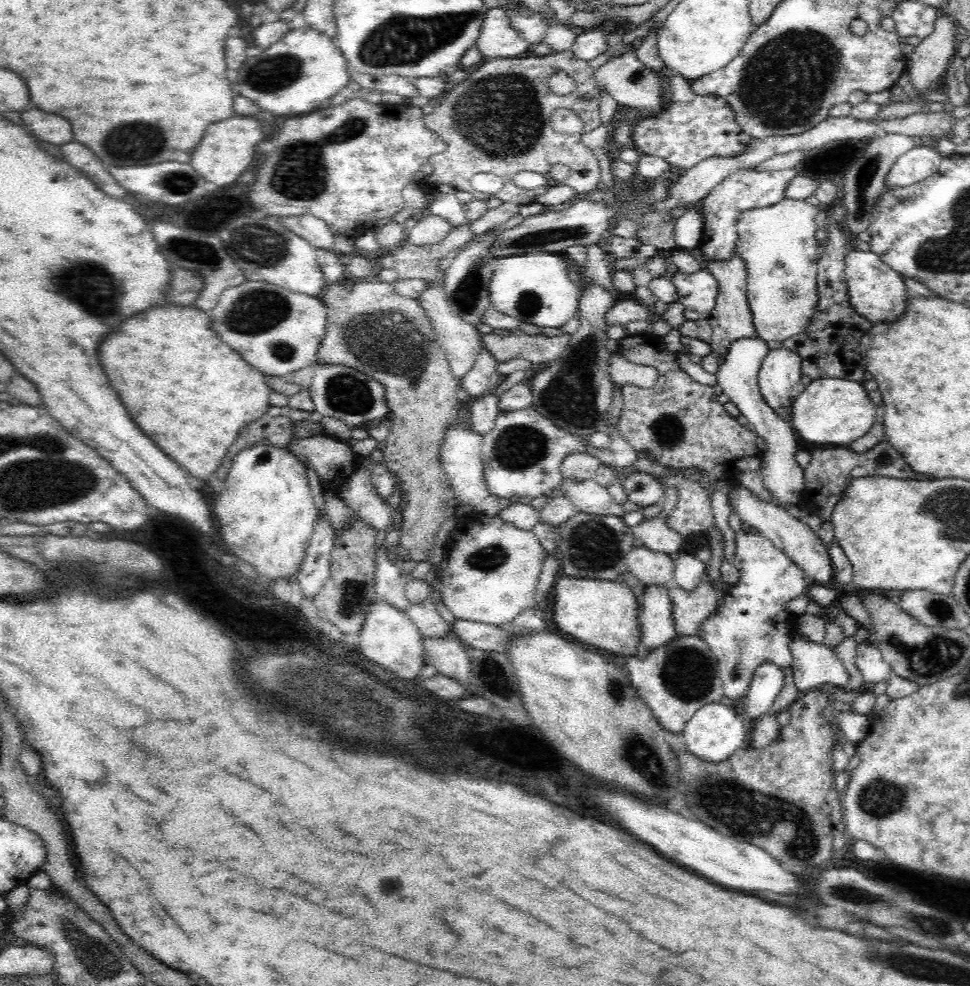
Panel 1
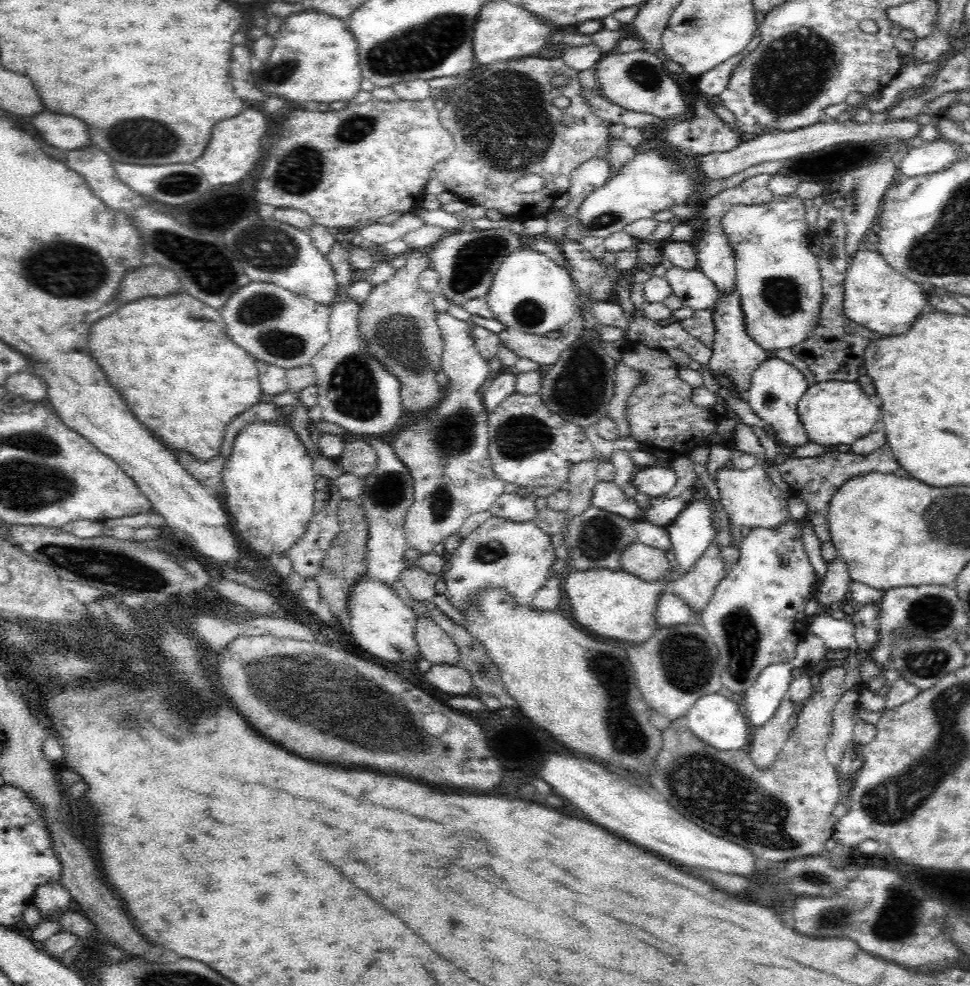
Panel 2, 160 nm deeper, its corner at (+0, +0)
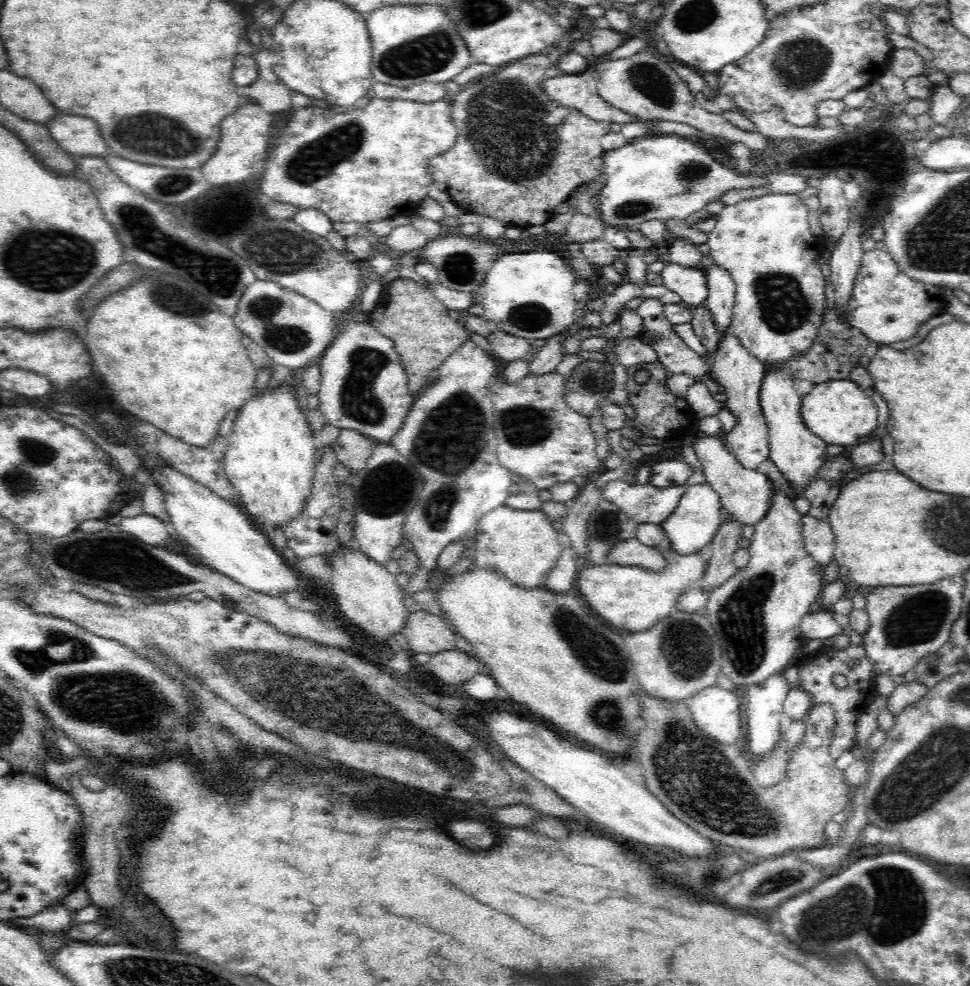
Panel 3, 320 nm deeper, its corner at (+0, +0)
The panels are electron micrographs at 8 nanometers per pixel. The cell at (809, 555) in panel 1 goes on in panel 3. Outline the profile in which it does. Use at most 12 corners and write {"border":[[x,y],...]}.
{"border":[[723,435],[692,446],[706,483],[749,531],[768,512],[772,482],[744,468]]}

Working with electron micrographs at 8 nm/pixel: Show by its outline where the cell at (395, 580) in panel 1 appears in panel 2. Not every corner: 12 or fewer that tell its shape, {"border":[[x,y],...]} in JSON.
{"border":[[387,439],[358,500],[366,576],[394,589],[410,565],[404,526],[414,479]]}

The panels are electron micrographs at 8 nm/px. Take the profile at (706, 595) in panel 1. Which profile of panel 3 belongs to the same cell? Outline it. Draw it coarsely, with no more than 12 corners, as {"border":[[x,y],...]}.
{"border":[[724,521],[711,542],[699,588],[711,593],[739,571],[733,555],[748,533]]}

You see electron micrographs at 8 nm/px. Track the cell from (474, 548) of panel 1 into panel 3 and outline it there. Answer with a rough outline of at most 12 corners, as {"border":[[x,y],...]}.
{"border":[[504,504],[470,542],[468,570],[540,588],[563,552],[541,508]]}

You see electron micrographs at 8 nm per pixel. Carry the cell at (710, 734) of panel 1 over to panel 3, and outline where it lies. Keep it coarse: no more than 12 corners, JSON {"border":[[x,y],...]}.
{"border":[[714,685],[686,700],[694,723],[722,744],[740,738],[740,700]]}

